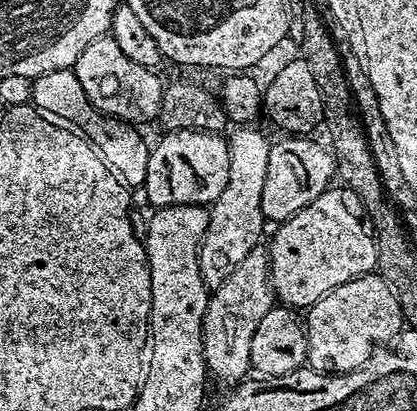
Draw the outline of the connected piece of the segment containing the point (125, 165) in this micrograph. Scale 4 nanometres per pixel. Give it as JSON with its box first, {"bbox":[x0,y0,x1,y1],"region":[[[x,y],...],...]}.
{"bbox":[29,68,150,185],"region":[[[73,68],[51,70],[36,77],[29,90],[29,99],[39,110],[51,110],[51,114],[67,118],[67,122],[71,122],[83,132],[97,151],[105,157],[105,163],[122,184],[144,185],[145,161],[149,158],[150,149],[147,144],[145,148],[145,140],[141,137],[142,129],[130,124],[128,120],[116,120],[113,116],[104,116],[87,98],[83,86],[79,86],[79,78]]]}

